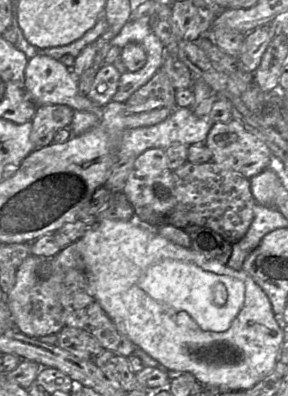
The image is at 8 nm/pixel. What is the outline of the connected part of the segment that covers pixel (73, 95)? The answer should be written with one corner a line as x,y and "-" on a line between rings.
40,52
28,60
25,69
26,87
40,105
62,104
74,111
87,111
100,119
102,107
82,95
78,78
61,61

